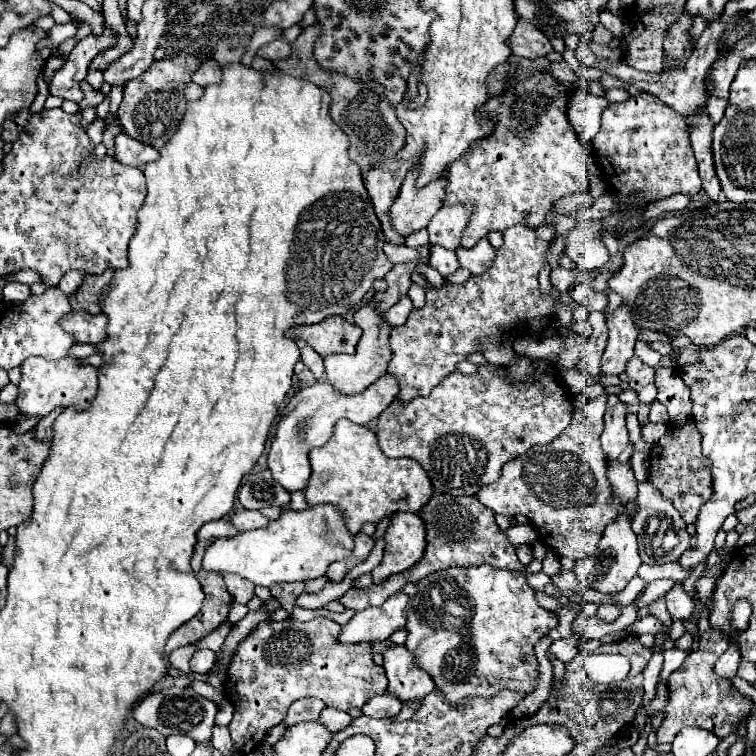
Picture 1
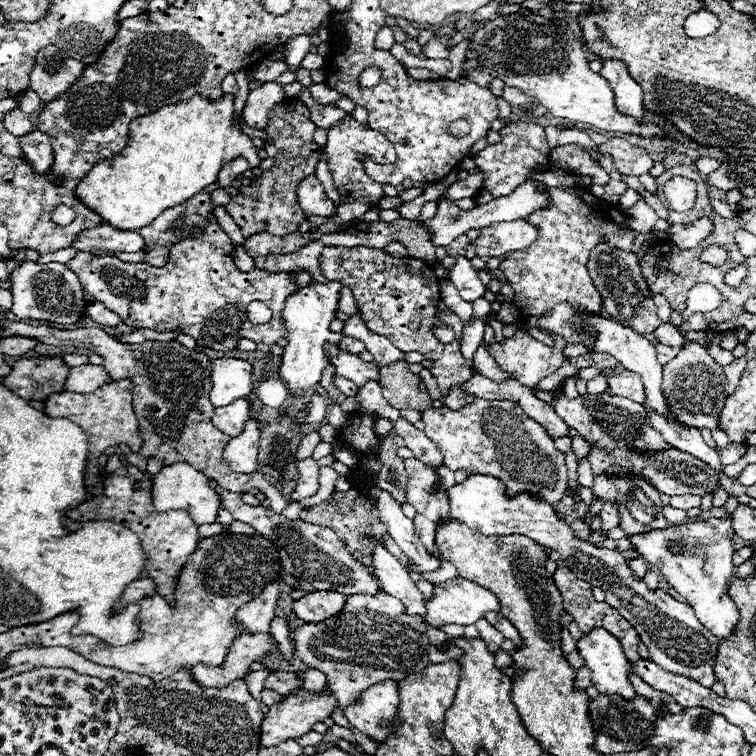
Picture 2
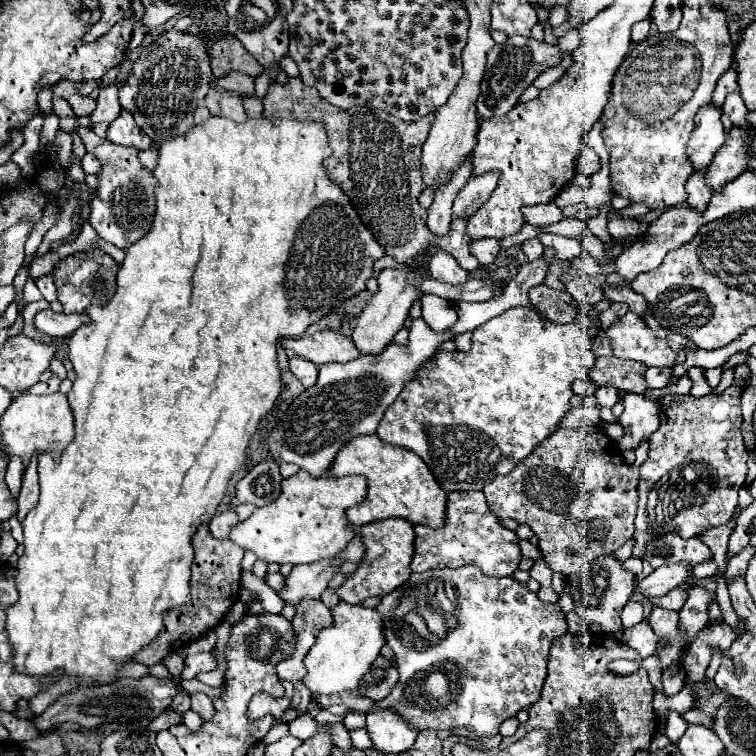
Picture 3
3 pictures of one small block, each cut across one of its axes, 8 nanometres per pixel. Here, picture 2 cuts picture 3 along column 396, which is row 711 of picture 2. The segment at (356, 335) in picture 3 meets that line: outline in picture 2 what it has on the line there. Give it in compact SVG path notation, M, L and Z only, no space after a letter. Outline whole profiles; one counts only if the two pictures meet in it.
M298 688L296 696L286 696L284 702L274 704L270 708L270 712L264 716L262 728L260 728L260 744L264 748L272 748L272 746L286 742L286 740L298 740L300 736L304 736L306 732L312 730L312 724L328 718L332 714L334 706L338 706L338 702L328 688L322 694L314 694L314 692L306 692L306 690Z

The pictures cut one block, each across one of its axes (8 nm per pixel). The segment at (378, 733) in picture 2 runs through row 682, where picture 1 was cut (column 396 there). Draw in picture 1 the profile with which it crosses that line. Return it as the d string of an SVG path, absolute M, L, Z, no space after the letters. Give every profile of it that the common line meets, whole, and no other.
M384 374L380 380L376 380L370 388L366 388L360 394L342 394L330 382L322 380L308 388L298 390L294 398L288 402L292 404L292 410L284 414L282 420L276 424L272 446L268 452L268 468L272 470L274 480L280 482L288 492L304 490L310 478L310 462L308 462L310 448L324 446L332 436L336 422L342 418L366 426L396 400L396 394L398 394L398 380L392 374Z

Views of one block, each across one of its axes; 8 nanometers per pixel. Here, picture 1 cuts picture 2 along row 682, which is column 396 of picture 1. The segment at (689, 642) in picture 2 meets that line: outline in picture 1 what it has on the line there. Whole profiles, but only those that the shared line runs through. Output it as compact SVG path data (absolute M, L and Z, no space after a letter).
M386 692L384 696L374 696L360 710L364 716L370 716L370 718L392 718L400 712L400 708L402 704L398 704L398 700L394 700L394 696Z

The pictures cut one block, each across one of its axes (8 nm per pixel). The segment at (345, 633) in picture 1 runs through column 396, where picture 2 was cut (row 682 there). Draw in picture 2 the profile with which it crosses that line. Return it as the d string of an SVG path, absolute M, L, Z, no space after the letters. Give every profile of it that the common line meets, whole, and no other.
M594 628L576 642L576 650L584 658L584 666L592 672L592 684L600 694L620 694L634 698L634 686L628 680L630 662L624 650L608 630Z

